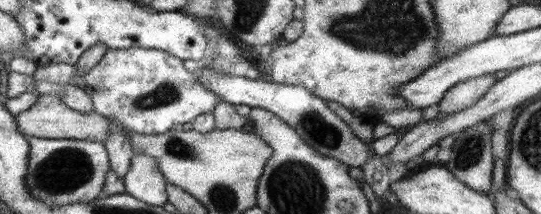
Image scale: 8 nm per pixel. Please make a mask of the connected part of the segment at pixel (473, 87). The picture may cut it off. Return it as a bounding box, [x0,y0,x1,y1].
[438,74,494,117]

